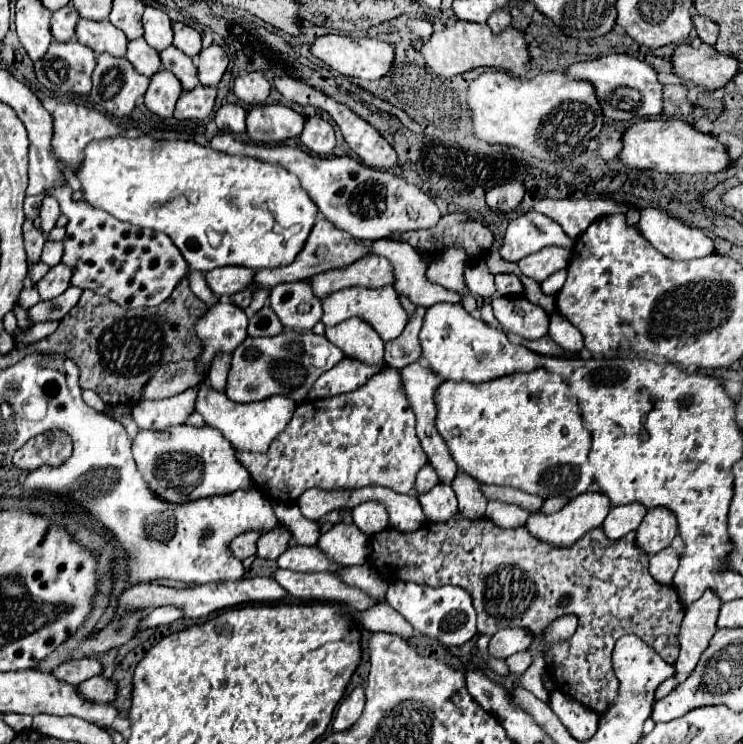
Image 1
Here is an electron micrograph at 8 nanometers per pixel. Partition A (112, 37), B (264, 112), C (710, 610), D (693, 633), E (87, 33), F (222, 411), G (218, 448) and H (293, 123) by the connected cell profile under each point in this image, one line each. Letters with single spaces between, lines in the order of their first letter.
A E
B H
C D
F
G

